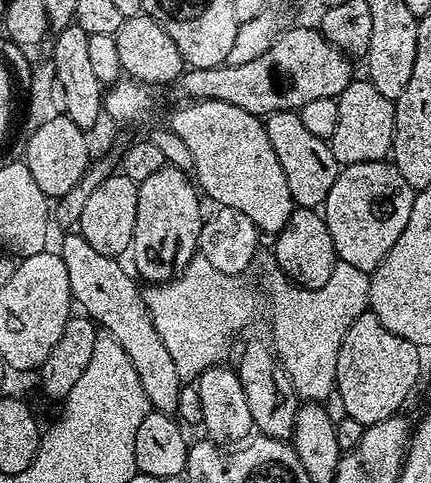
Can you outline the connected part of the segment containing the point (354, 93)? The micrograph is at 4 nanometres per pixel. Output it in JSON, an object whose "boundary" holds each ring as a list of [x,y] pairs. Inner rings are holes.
{"boundary":[[[353,80],[339,94],[337,99],[337,129],[333,132],[333,136],[329,140],[329,145],[335,159],[343,166],[352,166],[353,164],[361,164],[362,162],[381,162],[391,154],[391,145],[393,144],[393,136],[395,135],[395,104],[394,101],[385,96],[381,96],[381,92],[377,92],[377,88],[373,88],[373,84],[366,80]]]}

